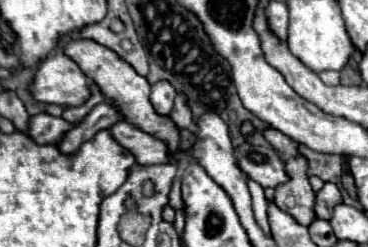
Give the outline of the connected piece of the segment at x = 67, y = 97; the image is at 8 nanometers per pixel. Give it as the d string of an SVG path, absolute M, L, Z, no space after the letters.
M58 49L38 65L28 91L36 101L74 107L90 97L86 81L80 67Z

